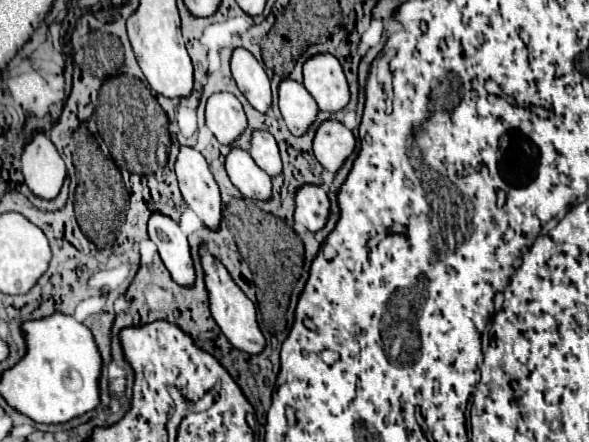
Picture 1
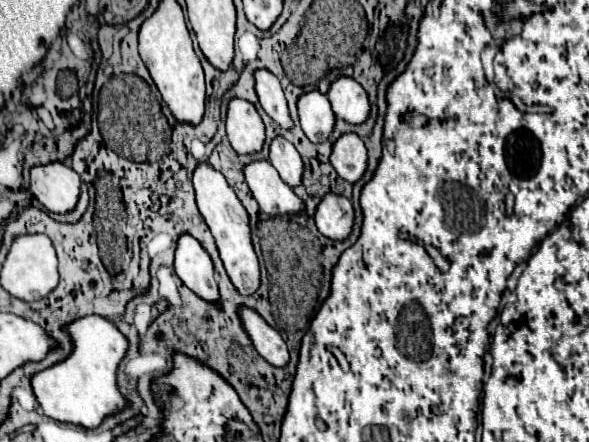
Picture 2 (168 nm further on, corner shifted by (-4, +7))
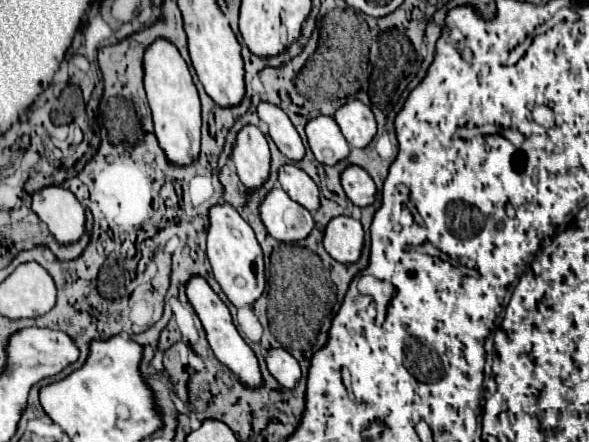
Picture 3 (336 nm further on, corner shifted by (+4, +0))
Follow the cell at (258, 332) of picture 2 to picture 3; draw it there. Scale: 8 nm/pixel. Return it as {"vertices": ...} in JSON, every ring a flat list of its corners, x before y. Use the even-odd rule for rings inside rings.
{"vertices":[[268,349,266,351,266,367,272,373,272,377,282,385,292,389,296,381,300,379,300,365,298,361,286,351,286,349]]}

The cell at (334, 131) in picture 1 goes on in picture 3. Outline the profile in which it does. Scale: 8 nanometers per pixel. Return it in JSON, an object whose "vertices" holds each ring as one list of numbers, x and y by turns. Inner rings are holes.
{"vertices":[[348,165,340,175,340,183,342,183,348,199,352,203,356,203,358,207,370,205,374,201,376,185,374,185,372,177,360,165]]}

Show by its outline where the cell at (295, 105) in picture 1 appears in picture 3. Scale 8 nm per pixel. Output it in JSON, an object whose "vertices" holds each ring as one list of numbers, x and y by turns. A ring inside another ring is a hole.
{"vertices":[[318,115,318,117,310,119,304,129,306,129,308,145,320,163,334,165,340,159,348,157,350,147,332,117]]}

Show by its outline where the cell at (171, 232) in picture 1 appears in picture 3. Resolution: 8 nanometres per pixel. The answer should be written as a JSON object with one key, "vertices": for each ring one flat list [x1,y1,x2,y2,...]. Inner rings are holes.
{"vertices":[[192,275,192,277,188,279,188,283,186,283,186,295,188,295,188,301,190,301,190,305,194,307,198,319,202,321,202,327,204,327,204,331,206,331,206,339,208,339,214,355,218,357,218,361,220,361,222,365,226,365,244,385,254,387,256,383,260,383,262,375,260,375,258,361,256,361,252,349,244,343,244,339,240,337,240,333,236,331,228,307,226,307,226,305,222,303,222,299,212,291,212,287,206,283,206,279,200,277,200,275]]}

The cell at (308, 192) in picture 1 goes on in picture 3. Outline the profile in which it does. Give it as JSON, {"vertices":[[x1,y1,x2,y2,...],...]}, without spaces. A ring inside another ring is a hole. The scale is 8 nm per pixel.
{"vertices":[[334,217,324,229,324,249,340,263,354,263,360,257,364,231,352,217]]}

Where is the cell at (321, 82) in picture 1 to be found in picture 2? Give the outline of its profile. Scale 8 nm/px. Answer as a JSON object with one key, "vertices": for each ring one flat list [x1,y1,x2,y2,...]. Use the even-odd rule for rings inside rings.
{"vertices":[[340,78,330,86,328,100,338,118,348,124,364,124,370,116,370,100,366,90,352,78]]}

